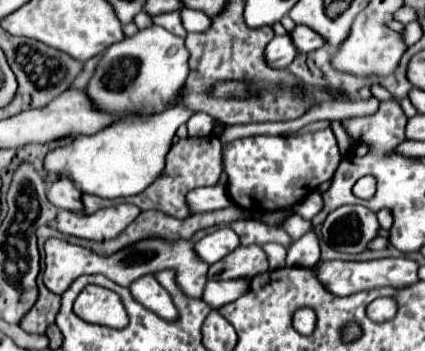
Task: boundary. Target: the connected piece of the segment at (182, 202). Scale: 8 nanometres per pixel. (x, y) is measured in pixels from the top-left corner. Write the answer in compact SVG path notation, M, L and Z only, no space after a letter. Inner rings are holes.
M211 135L211 137L187 137L187 139L179 139L177 143L171 145L171 149L167 153L167 165L165 165L161 177L157 177L157 181L153 181L139 195L123 199L123 203L133 203L141 211L159 209L159 211L165 211L167 215L183 219L183 217L191 215L191 211L187 207L185 195L191 189L195 189L195 187L215 185L219 181L221 171L223 171L221 145L219 145L219 139L215 135Z

